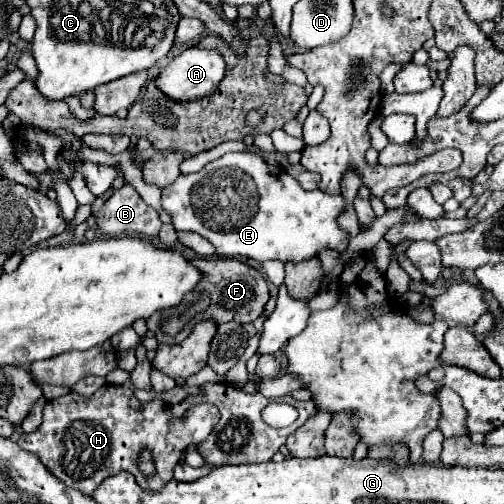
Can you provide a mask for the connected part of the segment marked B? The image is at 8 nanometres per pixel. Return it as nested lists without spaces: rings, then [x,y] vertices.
[[[128,183],[114,191],[102,209],[94,213],[94,219],[104,235],[142,235],[146,239],[156,239],[162,225],[158,211],[146,205]]]

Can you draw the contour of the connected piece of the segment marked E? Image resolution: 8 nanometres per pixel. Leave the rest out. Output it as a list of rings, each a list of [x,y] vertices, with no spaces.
[[[242,151],[242,153],[228,153],[228,155],[208,163],[198,173],[180,175],[172,185],[162,189],[162,207],[170,213],[172,225],[174,225],[176,231],[196,231],[196,233],[200,233],[204,239],[208,239],[214,245],[216,255],[220,255],[220,257],[248,257],[248,259],[254,259],[254,261],[260,261],[260,263],[266,261],[266,259],[278,259],[282,263],[302,263],[302,261],[310,261],[312,257],[318,257],[322,249],[334,249],[340,255],[344,255],[346,249],[348,249],[348,239],[350,239],[350,233],[338,225],[338,215],[342,215],[344,205],[346,205],[346,201],[344,201],[342,195],[328,195],[328,193],[324,193],[320,189],[304,191],[298,185],[298,181],[294,177],[290,177],[282,167],[272,167],[272,165],[264,163],[262,157],[258,157],[254,153],[246,153],[246,151]]]

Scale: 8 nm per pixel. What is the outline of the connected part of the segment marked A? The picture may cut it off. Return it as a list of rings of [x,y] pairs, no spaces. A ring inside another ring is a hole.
[[[194,45],[170,61],[170,65],[158,75],[156,85],[160,91],[164,91],[168,97],[176,101],[192,101],[212,95],[218,83],[224,79],[224,73],[226,73],[226,61],[216,49],[202,49]]]

